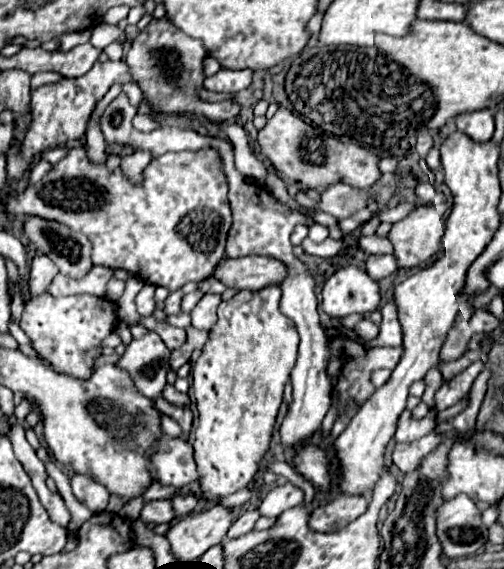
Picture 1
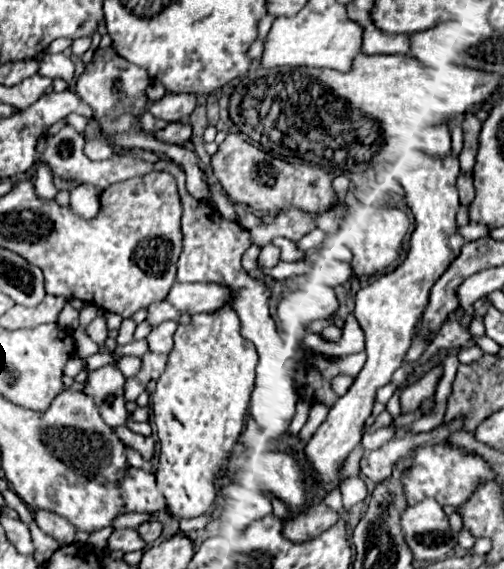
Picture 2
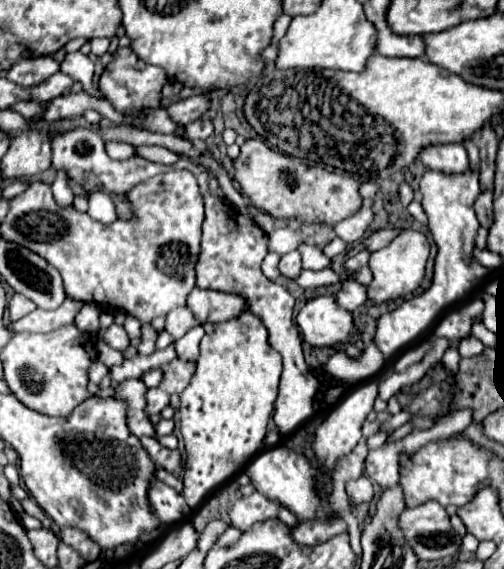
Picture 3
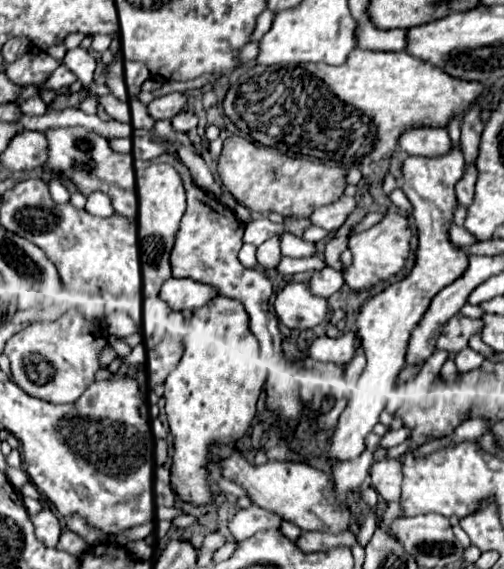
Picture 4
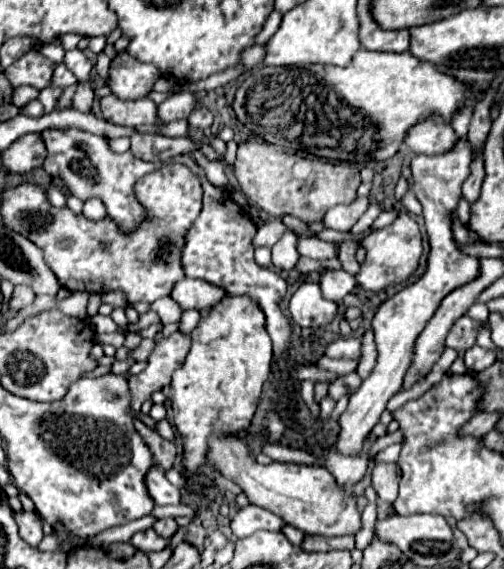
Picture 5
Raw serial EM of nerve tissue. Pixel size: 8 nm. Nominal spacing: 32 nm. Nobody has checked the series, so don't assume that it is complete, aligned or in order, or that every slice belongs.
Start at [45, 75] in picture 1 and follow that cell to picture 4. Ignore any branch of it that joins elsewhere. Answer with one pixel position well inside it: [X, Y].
[35, 107]

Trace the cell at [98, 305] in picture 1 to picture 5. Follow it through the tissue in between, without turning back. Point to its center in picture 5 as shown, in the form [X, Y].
[48, 352]

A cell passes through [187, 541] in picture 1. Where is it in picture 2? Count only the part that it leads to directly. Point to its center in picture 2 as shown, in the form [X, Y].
[164, 564]

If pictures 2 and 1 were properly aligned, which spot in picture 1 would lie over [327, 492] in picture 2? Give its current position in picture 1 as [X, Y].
[358, 484]

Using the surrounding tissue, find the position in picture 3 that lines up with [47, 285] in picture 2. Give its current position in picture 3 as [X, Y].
[68, 288]

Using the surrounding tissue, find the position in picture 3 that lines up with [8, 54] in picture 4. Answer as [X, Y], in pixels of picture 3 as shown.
[9, 58]

